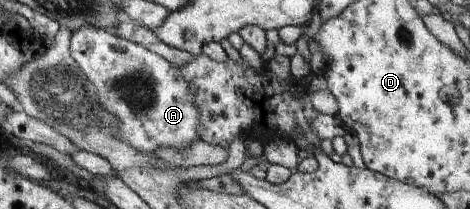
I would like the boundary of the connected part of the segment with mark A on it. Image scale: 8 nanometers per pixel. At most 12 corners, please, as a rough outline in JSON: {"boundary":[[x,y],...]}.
{"boundary":[[97,26],[70,54],[117,138],[154,155],[199,136],[195,92],[159,54]]}

